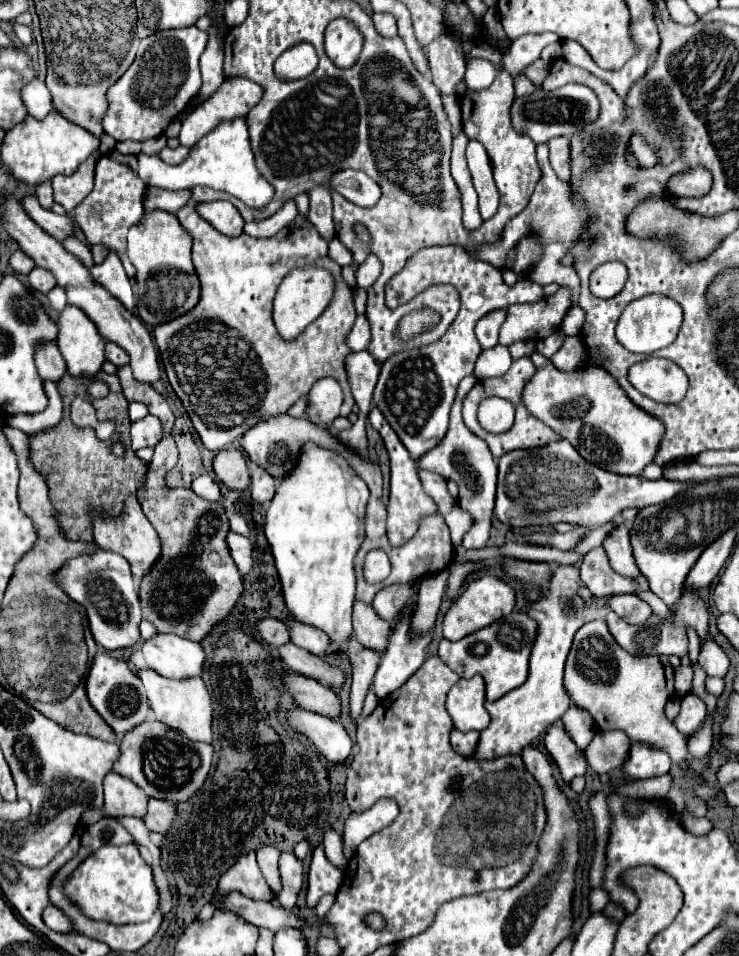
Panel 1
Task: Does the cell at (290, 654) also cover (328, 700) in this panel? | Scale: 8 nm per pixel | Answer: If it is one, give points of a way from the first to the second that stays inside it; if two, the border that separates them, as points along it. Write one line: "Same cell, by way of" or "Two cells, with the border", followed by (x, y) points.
Two cells, with the border (286, 669), (295, 672), (295, 674), (312, 677), (312, 679), (326, 685)

